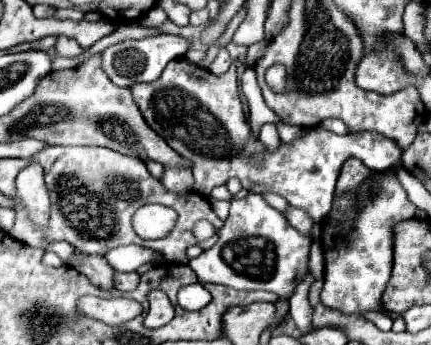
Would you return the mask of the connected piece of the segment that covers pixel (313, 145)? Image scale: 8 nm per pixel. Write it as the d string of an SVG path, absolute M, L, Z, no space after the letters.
M181 58L169 62L159 80L135 84L131 92L145 122L159 136L165 136L165 142L177 154L193 162L195 192L203 196L209 196L211 188L227 184L229 178L237 178L245 190L279 194L293 208L305 210L313 222L323 222L331 212L335 184L347 158L359 158L373 172L383 172L401 158L401 150L389 138L377 134L339 136L321 126L311 128L305 136L289 144L281 142L275 152L269 152L259 138L251 136L239 98L235 66L231 66L227 74L215 76L187 58Z

